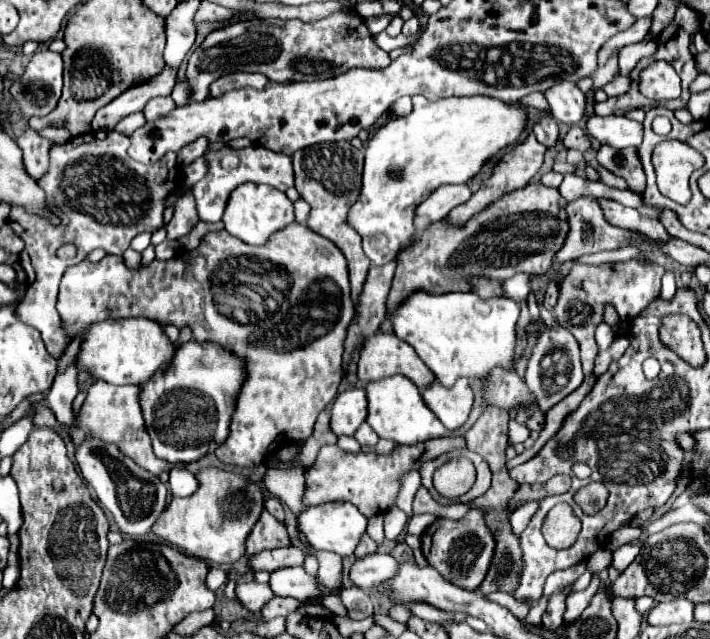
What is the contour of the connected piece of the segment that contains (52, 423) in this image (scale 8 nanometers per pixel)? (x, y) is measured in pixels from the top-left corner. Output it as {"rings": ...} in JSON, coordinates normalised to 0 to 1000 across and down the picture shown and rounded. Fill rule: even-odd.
{"rings":[[[135,595],[124,607],[124,617],[121,617],[104,667],[87,667],[79,657],[76,645],[58,631],[48,635],[45,657],[51,668],[76,670],[76,673],[96,676],[104,698],[113,698],[124,682],[138,685],[138,689],[152,692],[152,695],[161,695],[161,698],[166,698],[166,704],[172,710],[186,717],[194,729],[200,729],[203,736],[208,736],[217,745],[225,745],[228,739],[237,739],[242,732],[242,726],[234,723],[234,720],[220,717],[217,707],[214,707],[214,692],[211,692],[208,676],[206,676],[203,654],[200,654],[200,638],[197,638],[197,626],[194,626],[197,613],[200,613],[197,604],[161,604],[161,601]]]}

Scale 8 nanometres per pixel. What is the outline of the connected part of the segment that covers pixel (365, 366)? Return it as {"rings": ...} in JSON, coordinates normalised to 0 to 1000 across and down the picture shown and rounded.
{"rings":[[[532,520],[510,545],[510,560],[504,567],[504,592],[518,595],[518,598],[530,598],[530,595],[538,595],[538,592],[546,592],[546,588],[555,588],[555,585],[577,592],[592,610],[603,607],[614,595],[611,582],[589,560],[589,554],[583,551],[583,545],[577,538],[566,535],[561,526]]]}

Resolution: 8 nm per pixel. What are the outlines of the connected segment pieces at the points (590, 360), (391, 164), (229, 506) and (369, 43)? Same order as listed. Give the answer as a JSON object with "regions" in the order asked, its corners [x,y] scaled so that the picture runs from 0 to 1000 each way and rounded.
{"regions":[[[[856,410],[856,413],[811,413],[786,444],[786,476],[780,479],[783,504],[797,510],[817,538],[820,573],[828,588],[837,579],[839,510],[851,504],[851,479],[865,479],[873,501],[893,501],[904,485],[910,485],[930,463],[930,435],[935,423],[920,410]]],[[[637,150],[637,153],[583,153],[583,169],[575,182],[552,185],[541,194],[515,225],[513,275],[504,316],[490,332],[490,351],[507,366],[513,397],[530,413],[538,416],[549,410],[561,388],[575,382],[583,369],[583,332],[592,316],[597,316],[617,291],[628,285],[659,285],[665,282],[679,260],[696,247],[713,228],[730,225],[732,210],[744,194],[744,172],[735,163],[713,163],[693,150]]],[[[301,729],[285,732],[276,751],[279,767],[270,776],[238,781],[228,811],[214,823],[214,833],[268,870],[299,883],[330,883],[346,867],[346,842],[372,798],[372,767],[341,742],[315,739]]],[[[468,22],[448,34],[425,31],[338,31],[332,38],[296,50],[265,91],[262,122],[268,131],[268,156],[285,160],[296,150],[293,135],[315,116],[366,113],[383,128],[420,128],[468,122],[490,106],[544,106],[549,88],[535,78],[501,22]]]]}

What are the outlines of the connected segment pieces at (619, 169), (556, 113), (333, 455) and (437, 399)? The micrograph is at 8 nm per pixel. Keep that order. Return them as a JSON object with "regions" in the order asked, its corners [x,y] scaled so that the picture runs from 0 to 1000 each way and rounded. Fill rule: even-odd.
{"regions":[[[[845,228],[839,250],[848,263],[859,266],[862,272],[873,275],[882,282],[885,294],[893,300],[907,300],[910,294],[910,272],[904,266],[904,257],[899,254],[896,232],[882,232],[882,235],[868,235],[862,228]]],[[[783,128],[775,141],[766,144],[775,160],[775,175],[783,188],[806,197],[817,194],[825,178],[825,147],[803,128]]],[[[628,682],[628,685],[614,685],[606,692],[597,692],[594,698],[589,698],[594,707],[592,714],[580,714],[580,701],[577,698],[558,698],[549,710],[544,714],[530,714],[530,710],[513,710],[513,707],[487,707],[482,701],[470,698],[456,698],[448,707],[448,720],[445,726],[431,739],[431,773],[428,782],[434,786],[434,792],[448,792],[454,786],[496,786],[499,792],[504,792],[504,798],[510,798],[510,804],[530,808],[538,804],[544,798],[549,798],[552,792],[558,792],[558,779],[563,770],[563,751],[575,736],[589,736],[592,729],[603,720],[611,720],[639,701],[656,701],[656,689],[651,682]]],[[[648,592],[637,607],[611,598],[611,604],[597,613],[597,629],[634,676],[642,676],[656,664],[665,645],[668,613],[656,592]]]]}

